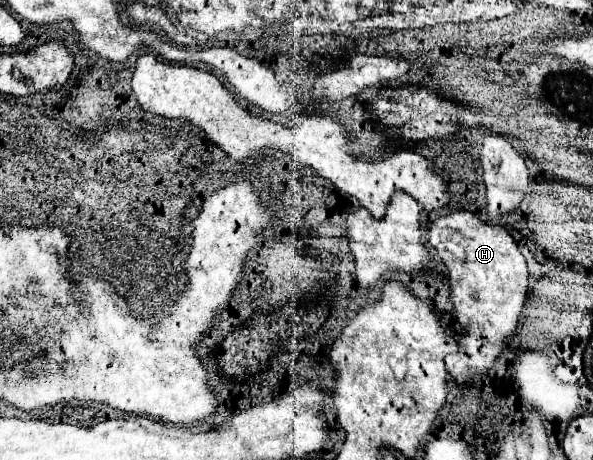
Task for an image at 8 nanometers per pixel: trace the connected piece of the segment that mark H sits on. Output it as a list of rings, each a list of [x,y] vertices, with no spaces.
[[[465,209],[437,217],[427,229],[427,239],[447,267],[451,303],[463,329],[455,361],[447,363],[449,371],[457,383],[479,383],[517,327],[529,291],[525,257],[505,227],[489,225]]]

